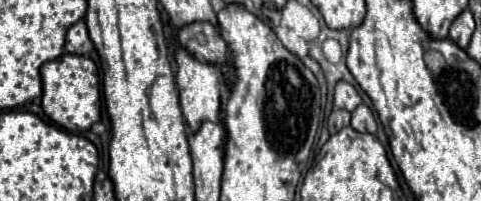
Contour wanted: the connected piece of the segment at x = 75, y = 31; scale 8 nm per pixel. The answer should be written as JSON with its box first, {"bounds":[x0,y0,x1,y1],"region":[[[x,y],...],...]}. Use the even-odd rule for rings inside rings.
{"bounds":[66,19,94,55],"region":[[[80,19],[66,33],[66,51],[76,53],[76,55],[88,55],[92,49],[94,49],[94,45],[92,45],[92,41],[88,37],[86,21]]]}

